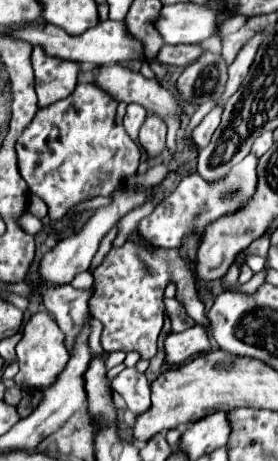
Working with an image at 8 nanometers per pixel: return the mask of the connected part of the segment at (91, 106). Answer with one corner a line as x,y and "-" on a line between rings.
78,83
68,97
38,109
32,123
20,135
16,143
18,171
30,191
48,205
52,221
66,215
80,201
112,195
124,177
136,173
140,149
124,127
114,123
116,107
118,101
102,89
92,83

